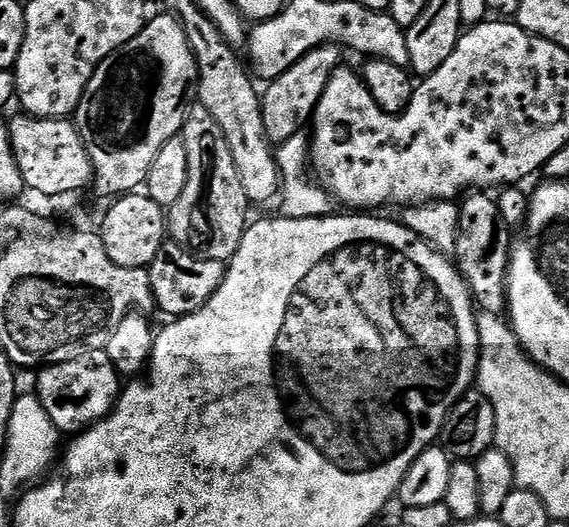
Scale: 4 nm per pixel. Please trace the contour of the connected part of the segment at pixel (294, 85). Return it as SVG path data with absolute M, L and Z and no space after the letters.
M323 43L318 49L306 53L302 61L294 61L282 77L271 80L262 91L262 117L266 125L266 137L273 145L282 144L309 126L318 101L336 68L341 66L341 48L334 43Z

